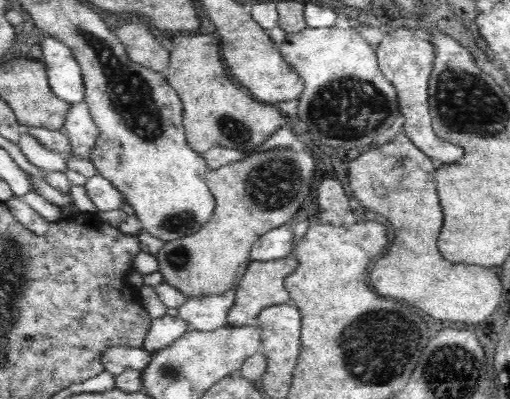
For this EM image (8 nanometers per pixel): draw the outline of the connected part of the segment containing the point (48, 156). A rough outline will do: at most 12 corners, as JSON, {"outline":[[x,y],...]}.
{"outline":[[21,135],[25,159],[41,171],[66,173],[67,157]]}

